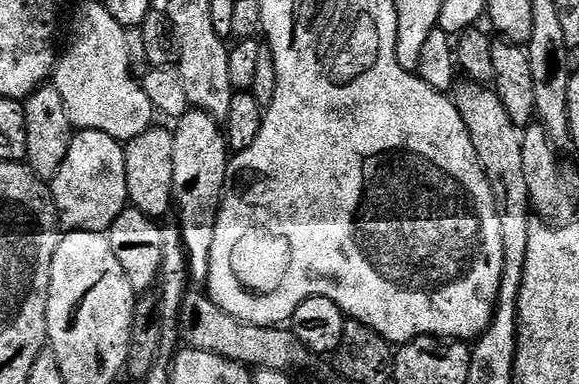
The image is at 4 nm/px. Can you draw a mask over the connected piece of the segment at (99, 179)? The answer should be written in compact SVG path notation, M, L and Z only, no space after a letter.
M81 131L73 139L70 153L70 167L67 169L68 185L60 192L60 197L55 197L57 213L60 223L65 229L73 228L76 232L104 232L116 224L116 219L127 209L130 204L128 197L128 161L124 156L121 141L111 140L100 132Z

